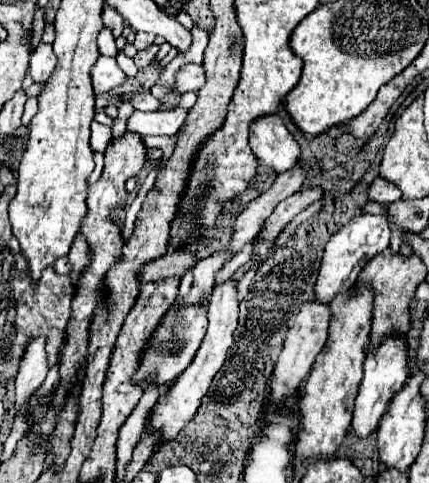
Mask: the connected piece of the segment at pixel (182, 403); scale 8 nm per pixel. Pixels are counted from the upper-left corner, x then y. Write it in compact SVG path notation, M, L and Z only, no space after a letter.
M225 281L221 285L217 285L207 301L207 311L209 311L209 327L207 327L207 335L193 359L193 363L185 369L185 373L181 373L177 377L177 381L173 383L173 387L159 397L159 401L155 403L153 411L151 411L151 419L149 419L149 429L147 433L157 433L157 445L153 451L159 451L165 443L173 441L179 431L191 421L191 417L197 413L201 399L205 397L215 373L223 367L225 359L227 359L227 351L233 343L233 331L237 329L237 315L239 315L239 303L237 303L237 283L235 281Z

